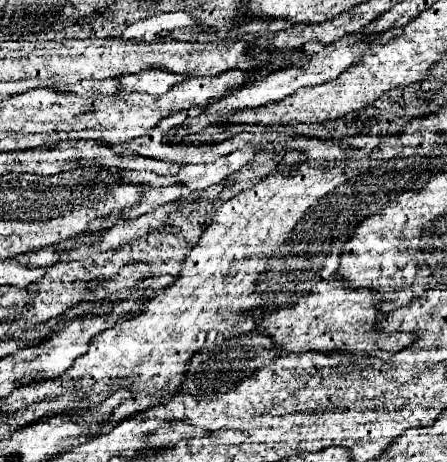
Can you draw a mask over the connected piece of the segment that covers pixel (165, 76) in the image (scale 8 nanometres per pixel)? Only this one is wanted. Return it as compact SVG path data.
M144 69L140 73L132 73L132 75L122 75L122 91L118 93L128 95L130 91L138 91L138 93L150 93L150 95L164 95L172 85L178 85L182 81L186 81L188 75L180 75L180 73L170 73L164 69Z

